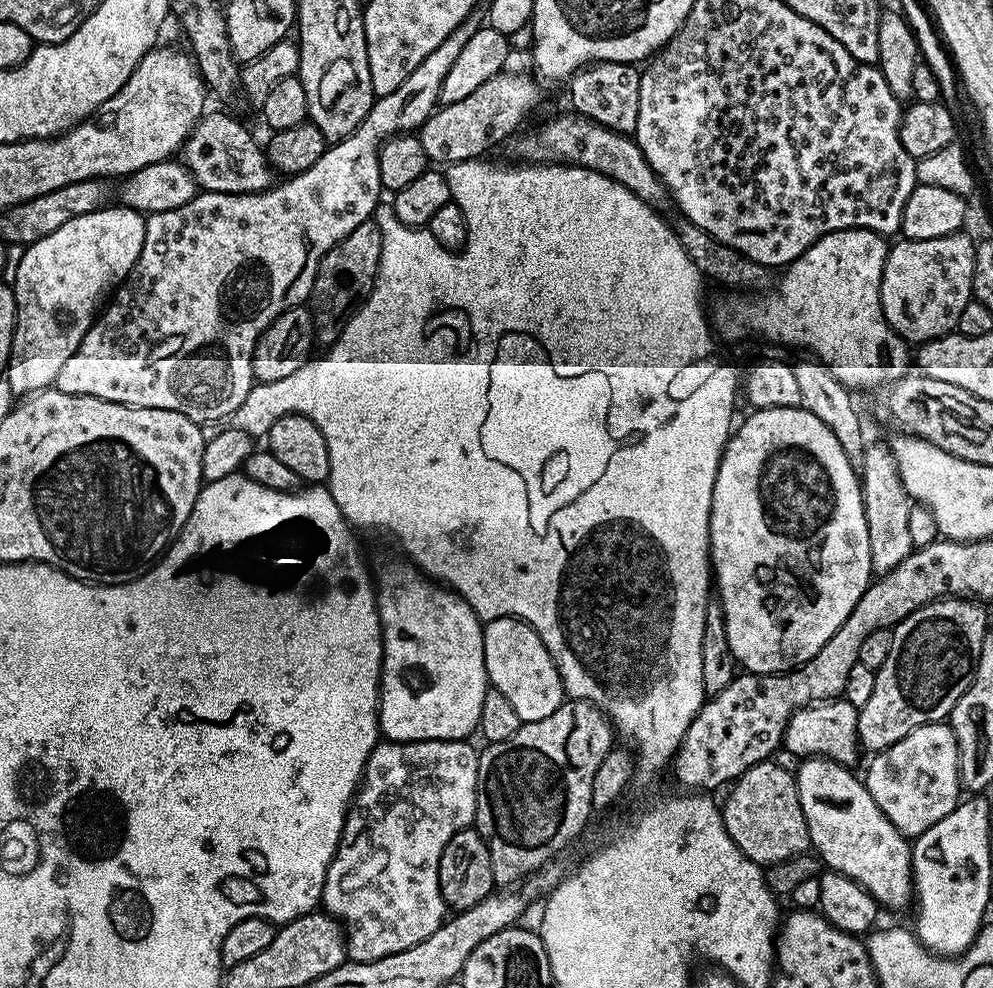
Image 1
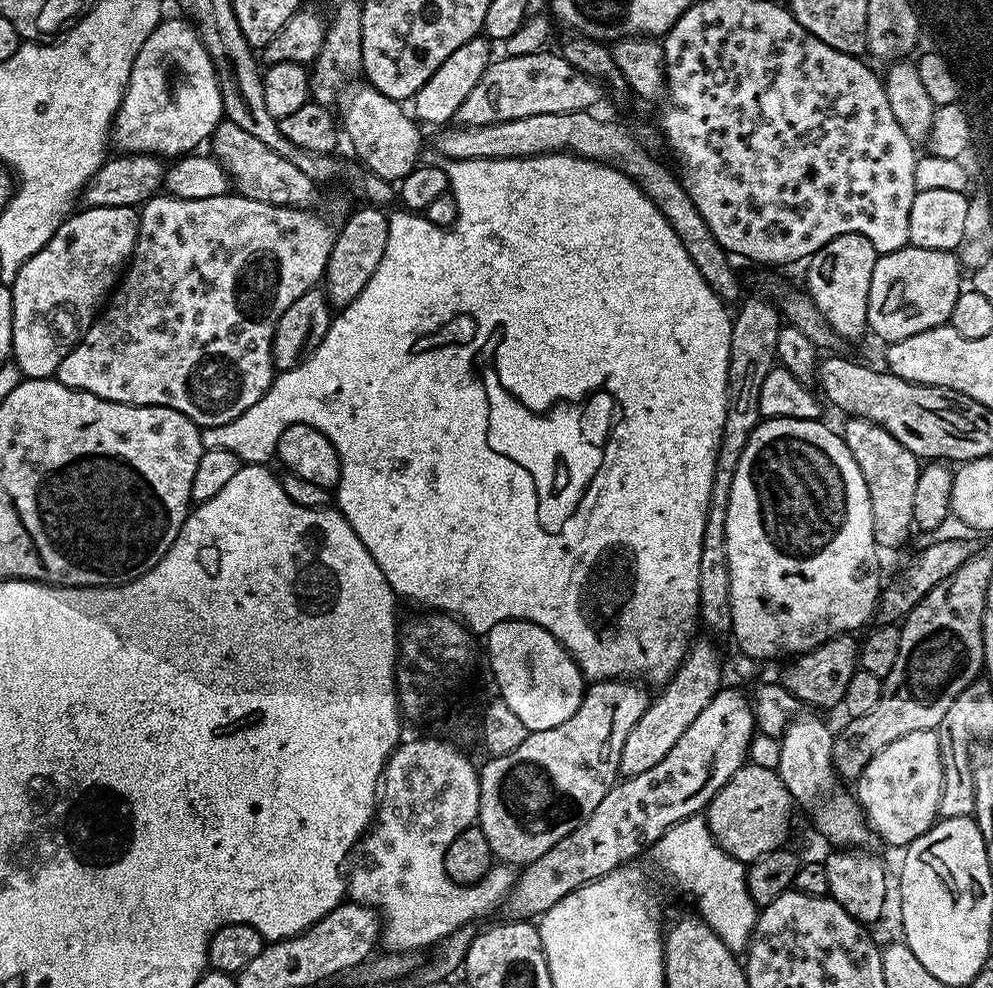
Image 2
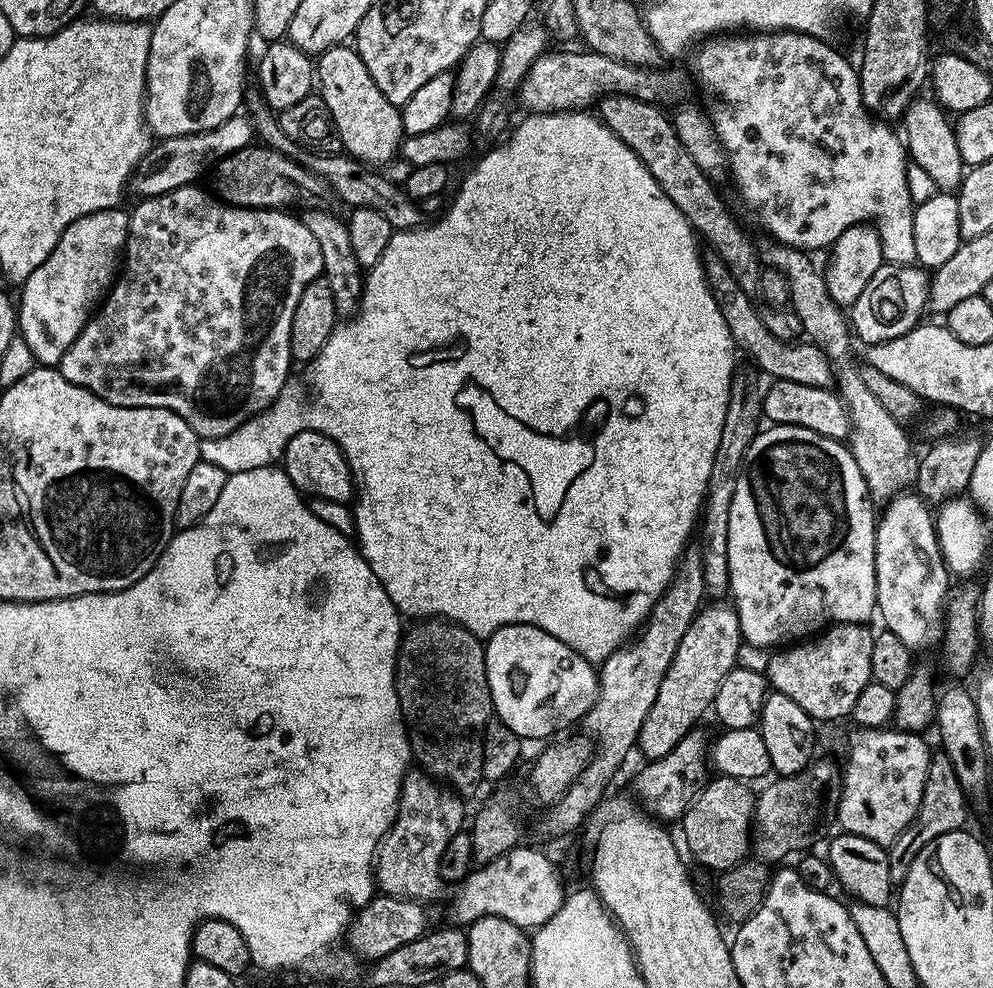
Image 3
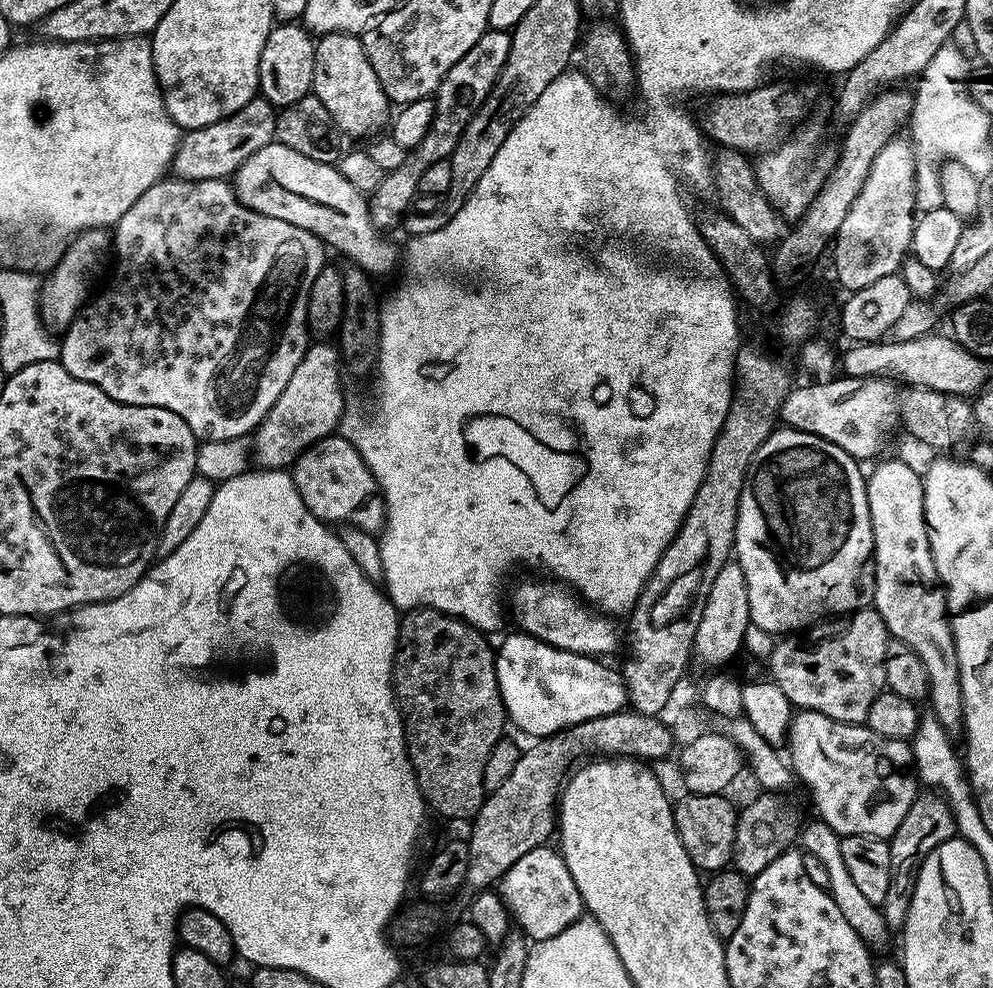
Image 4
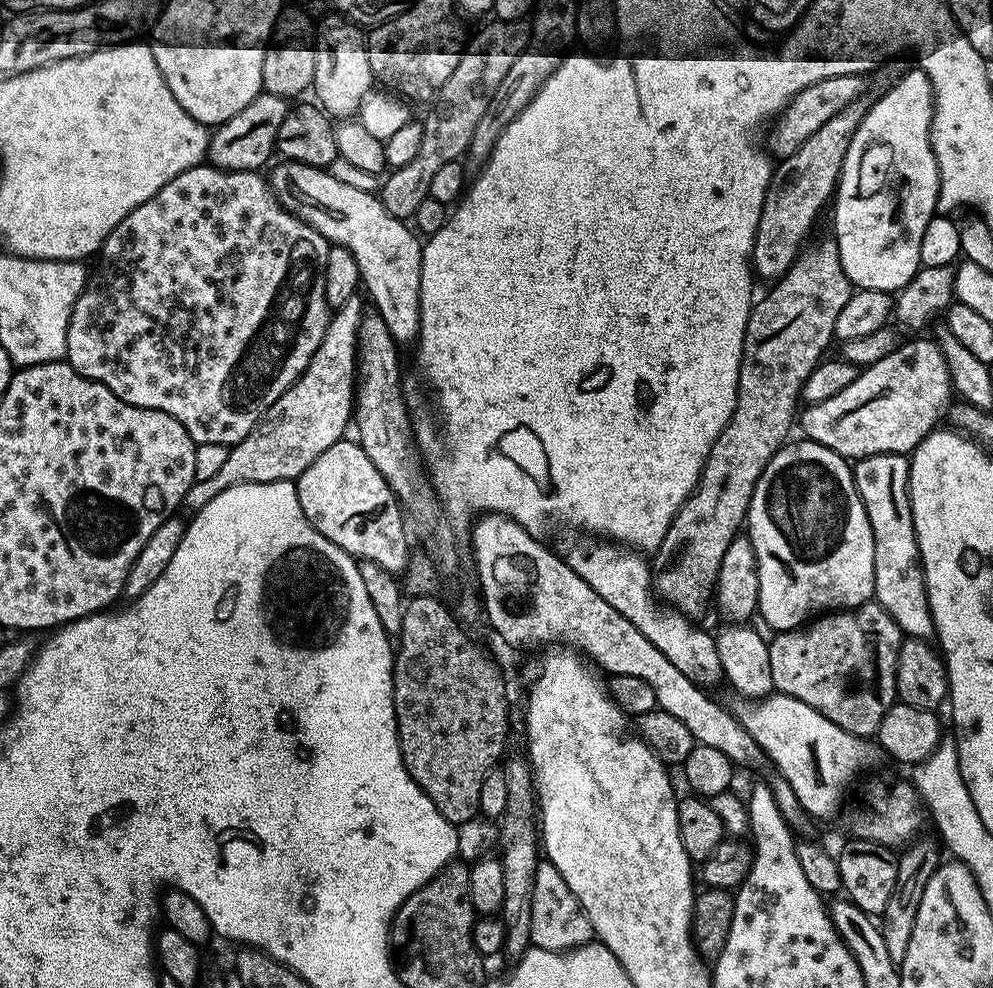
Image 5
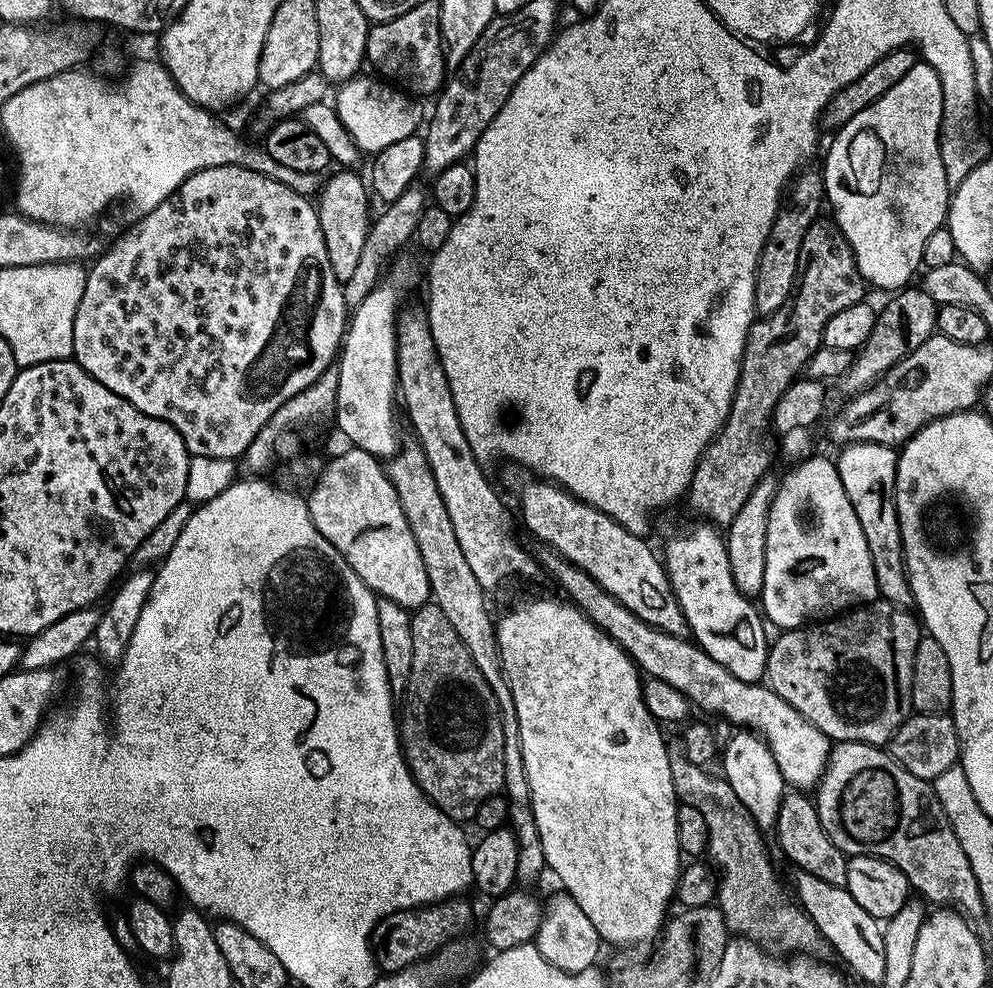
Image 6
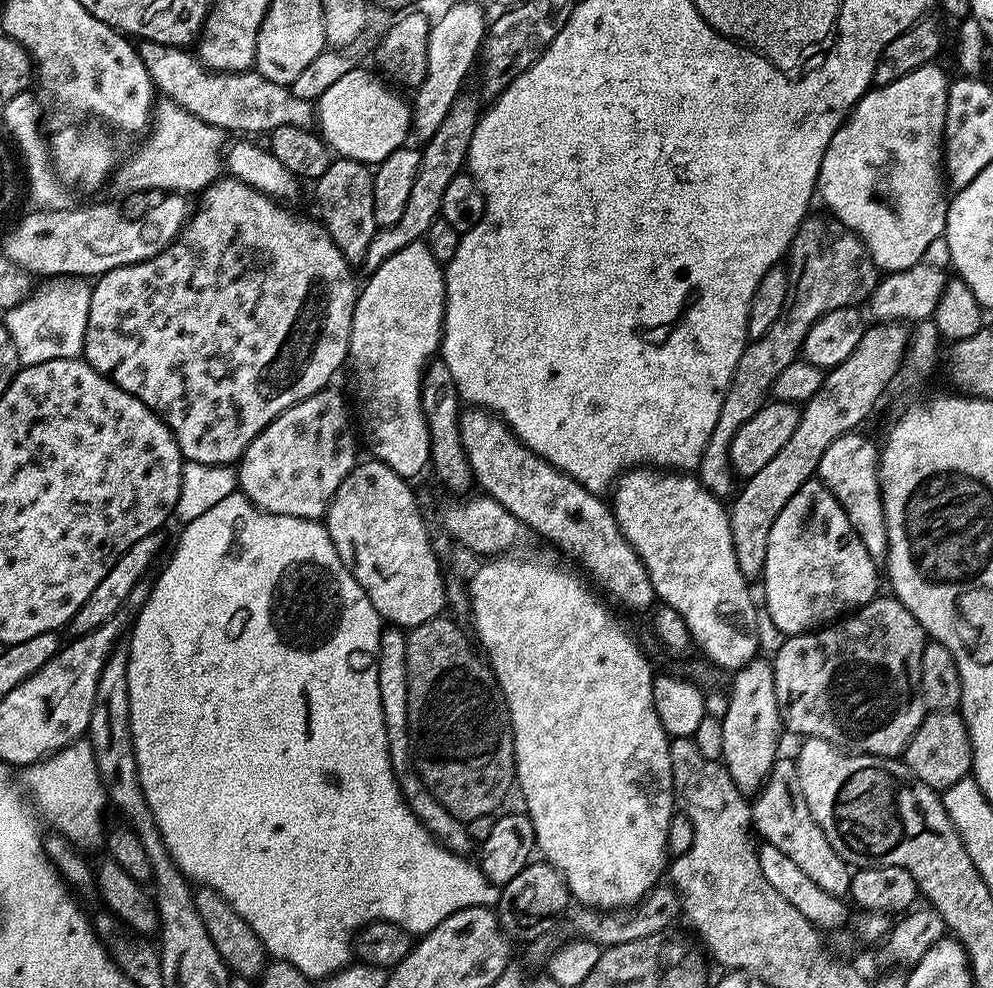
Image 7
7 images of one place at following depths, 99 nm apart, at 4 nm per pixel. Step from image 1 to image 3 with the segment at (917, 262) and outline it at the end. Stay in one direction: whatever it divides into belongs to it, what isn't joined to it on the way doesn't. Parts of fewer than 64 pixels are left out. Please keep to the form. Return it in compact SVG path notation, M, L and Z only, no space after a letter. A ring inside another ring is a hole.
M887 262L881 264L874 274L874 278L870 278L870 282L866 282L866 290L862 290L862 294L858 294L858 298L850 306L851 331L857 337L860 335L864 339L865 345L886 342L890 338L906 335L912 328L921 323L922 317L920 315L925 315L928 307L929 283L929 273L923 267L911 264L889 264Z

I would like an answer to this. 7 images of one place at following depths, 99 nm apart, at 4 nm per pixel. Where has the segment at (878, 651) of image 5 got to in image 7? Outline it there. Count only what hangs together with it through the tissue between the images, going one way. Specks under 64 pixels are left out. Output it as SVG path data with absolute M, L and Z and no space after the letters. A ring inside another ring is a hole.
M877 595L876 599L868 604L863 604L855 612L845 615L827 626L821 626L810 632L799 632L796 636L781 639L780 649L777 650L776 657L771 657L770 663L774 670L774 694L778 698L780 718L787 731L789 728L790 731L797 732L800 738L817 736L823 740L829 740L837 748L861 756L896 758L903 753L910 738L918 730L918 726L924 721L926 715L924 699L920 696L920 667L922 666L922 650L926 643L926 633L918 622L918 618L914 618L914 614L910 614L910 610L906 610L903 602L896 599L895 595L887 595Z

